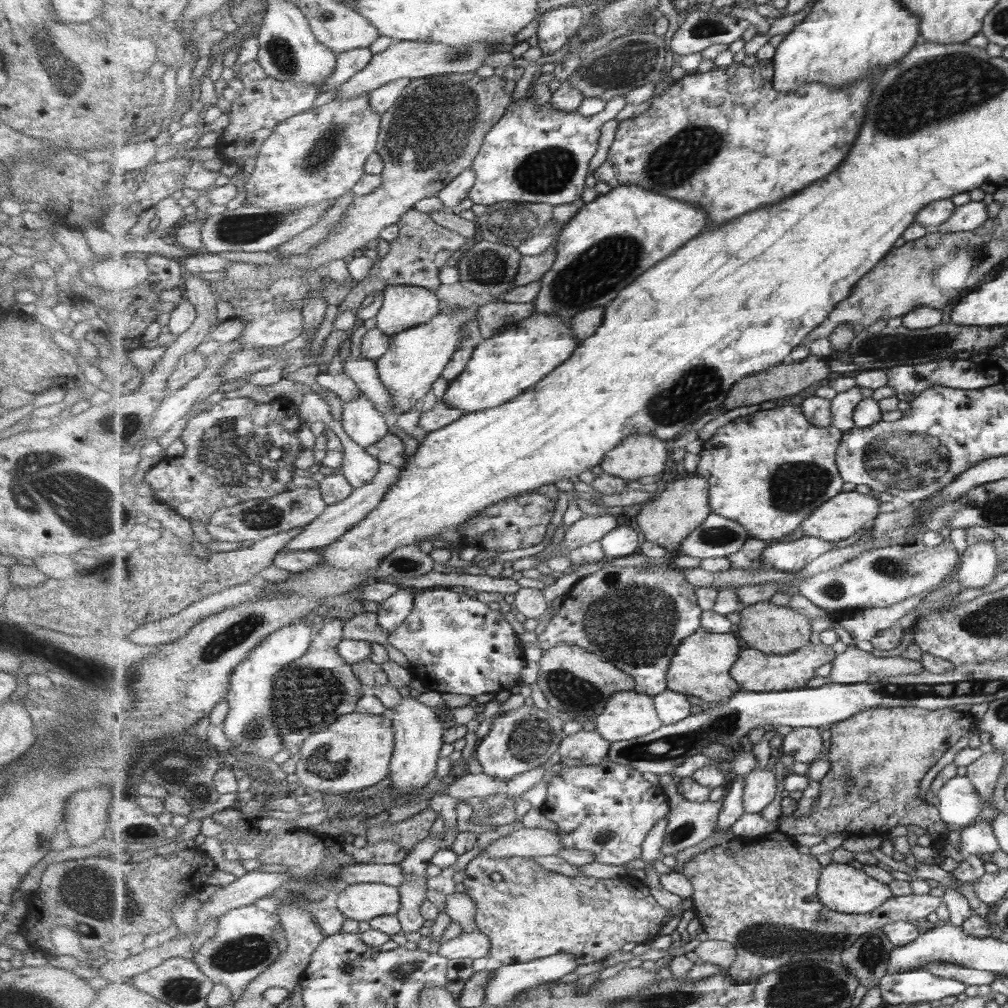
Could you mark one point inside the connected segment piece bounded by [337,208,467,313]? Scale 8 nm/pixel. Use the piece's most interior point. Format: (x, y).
(414, 259)

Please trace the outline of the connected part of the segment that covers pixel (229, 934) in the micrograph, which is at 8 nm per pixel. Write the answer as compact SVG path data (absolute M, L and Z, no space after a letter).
M255 904L234 908L220 916L218 921L215 935L200 946L193 960L207 976L224 984L234 1001L241 1000L251 982L265 973L283 953L271 937L275 934L275 928L282 924L279 918Z

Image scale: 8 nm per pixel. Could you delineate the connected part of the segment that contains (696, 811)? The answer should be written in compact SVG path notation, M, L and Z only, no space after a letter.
M665 776L662 778L664 784L664 791L667 798L670 798L670 813L668 814L669 824L666 830L666 839L663 844L663 854L673 855L685 848L689 848L703 842L705 838L709 838L716 829L719 815L722 812L722 806L724 805L723 797L718 801L707 802L693 802L690 799L686 799L678 791L678 783L675 783L673 776Z

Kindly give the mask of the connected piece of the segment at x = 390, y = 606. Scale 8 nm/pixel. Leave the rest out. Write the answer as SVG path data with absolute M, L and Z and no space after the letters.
M400 589L397 594L378 605L376 613L381 629L391 635L399 626L405 623L415 604L415 590Z

